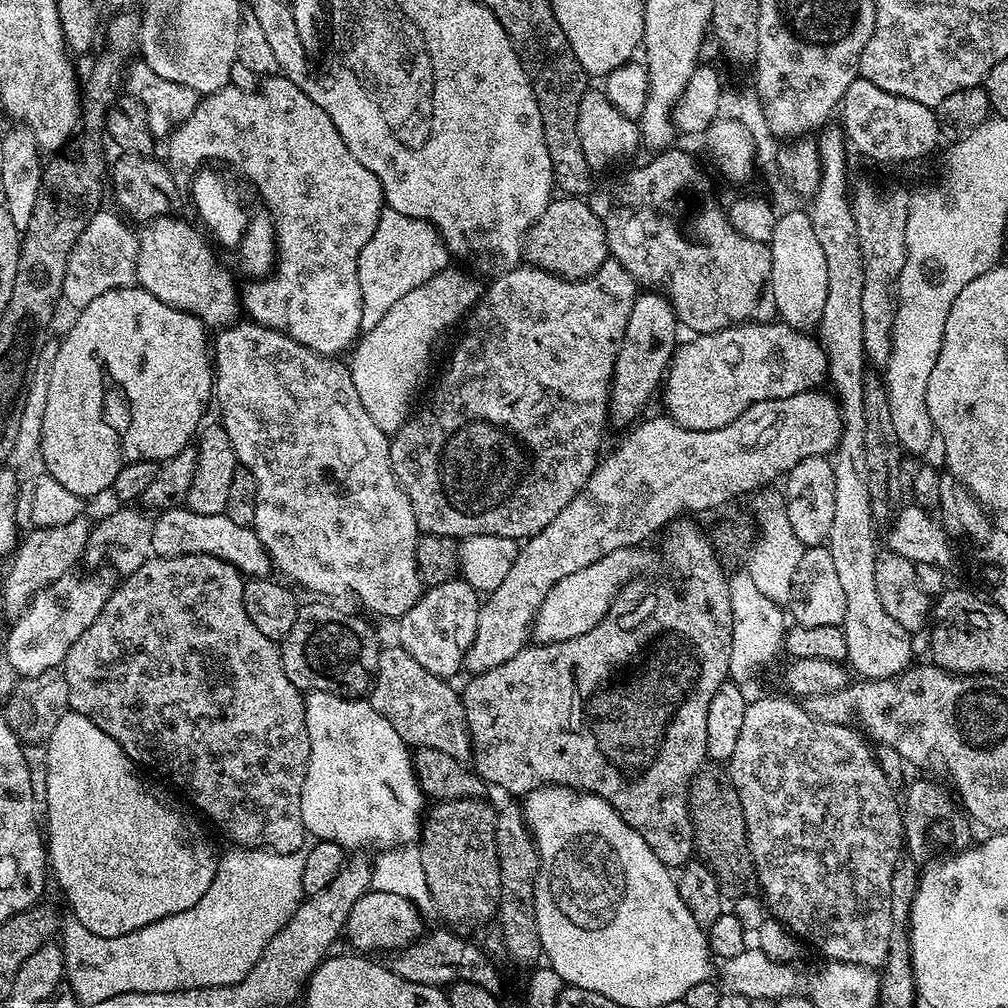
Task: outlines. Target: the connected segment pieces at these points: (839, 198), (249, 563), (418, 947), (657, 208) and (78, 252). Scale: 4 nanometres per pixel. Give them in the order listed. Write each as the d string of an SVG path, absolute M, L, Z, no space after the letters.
M839 127L827 129L828 137L819 141L820 181L810 197L812 205L806 208L813 222L815 236L822 245L827 265L826 306L818 339L824 345L828 359L827 383L840 406L840 444L834 453L834 523L826 547L834 558L834 570L838 573L842 591L846 593L846 618L843 630L846 634L847 663L857 677L865 680L890 680L899 678L913 667L913 637L886 610L882 610L882 598L878 598L878 586L874 583L874 566L878 555L876 528L871 510L870 485L867 481L865 441L865 399L863 380L866 373L866 357L862 342L862 250L858 246L858 226L854 226L850 188L848 192L849 145Z
M187 506L168 508L155 517L155 522L153 557L178 558L201 552L230 562L230 566L248 578L264 578L273 571L272 560L256 537L255 527L238 526L238 522L230 522L230 518L223 514L194 514Z
M429 931L410 946L391 953L392 971L410 982L426 986L451 986L458 982L470 982L495 994L499 993L500 972L496 969L495 962L478 945L463 940L459 931L446 931L448 932Z
M673 146L653 155L649 164L632 168L605 184L597 183L587 197L598 222L606 230L606 242L611 259L619 262L633 276L637 285L659 290L668 297L676 311L676 319L692 334L721 332L735 324L768 322L777 315L771 282L771 250L768 244L754 242L734 230L727 211L712 200L704 200L695 208L688 204L691 196L700 192L704 176L696 160L680 146Z
M115 211L112 212L95 212L82 234L76 236L70 250L60 294L63 303L68 303L72 310L90 306L90 302L106 294L106 290L127 288L136 284L136 259L140 242L137 235L123 224L125 221Z

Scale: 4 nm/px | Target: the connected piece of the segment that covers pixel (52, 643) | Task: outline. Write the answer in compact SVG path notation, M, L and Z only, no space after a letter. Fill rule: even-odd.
M69 574L50 582L28 604L28 609L18 619L11 621L8 637L4 640L2 658L13 667L17 677L42 674L51 668L60 668L70 646L82 638L82 630L94 622L108 601L114 587L113 581L100 576L97 580L87 580L84 576Z

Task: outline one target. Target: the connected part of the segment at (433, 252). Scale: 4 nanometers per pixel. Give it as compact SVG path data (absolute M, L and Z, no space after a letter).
M385 210L380 214L380 221L362 254L358 254L358 282L362 294L361 329L367 330L382 322L382 314L418 286L422 286L436 272L449 267L450 253L444 247L444 241L436 227L426 220L410 218Z

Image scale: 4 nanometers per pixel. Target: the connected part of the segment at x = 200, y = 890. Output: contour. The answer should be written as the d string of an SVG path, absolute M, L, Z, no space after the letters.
M71 710L64 712L62 718L58 718L58 726L54 726L54 734L50 734L50 738L46 742L44 762L48 768L46 799L49 806L49 818L46 825L46 855L50 872L51 875L56 875L56 884L64 891L64 896L68 899L69 906L72 907L71 915L78 922L82 922L82 926L86 926L86 930L90 930L90 934L98 934L102 938L118 938L122 934L130 934L134 930L158 922L170 914L190 910L190 906L194 906L194 902L198 902L198 898L202 898L202 894L206 894L206 890L210 890L210 882L214 882L216 873L218 851L216 852L215 846L208 841L203 826L196 821L197 813L189 810L183 803L180 805L175 800L175 798L177 799L175 795L172 795L173 797L163 796L160 792L151 792L144 785L143 778L136 773L139 772L137 765L133 764L128 755L124 753L122 746L118 746L118 742L114 742L114 738L110 738L110 734L98 730L98 726L94 726L94 722L90 722L90 718Z

